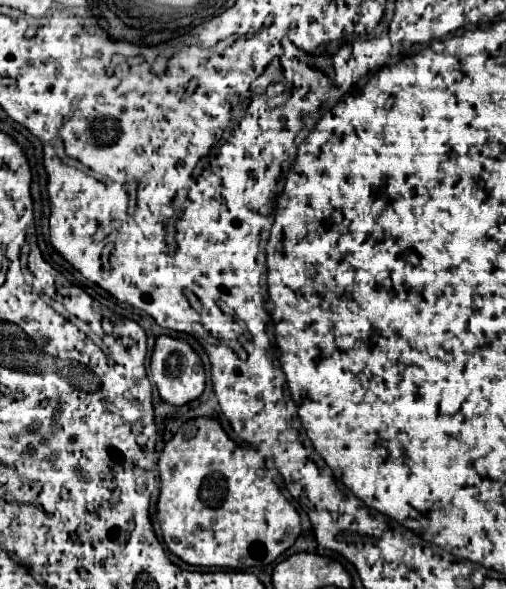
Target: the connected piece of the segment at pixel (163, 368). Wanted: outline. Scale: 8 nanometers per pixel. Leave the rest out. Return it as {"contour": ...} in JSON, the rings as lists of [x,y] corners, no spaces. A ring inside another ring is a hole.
{"contour":[[[161,334],[155,342],[149,368],[151,368],[153,382],[155,382],[161,398],[169,404],[175,404],[175,406],[187,404],[187,402],[199,398],[205,388],[205,368],[203,368],[201,356],[191,348],[191,344],[185,338]]]}

